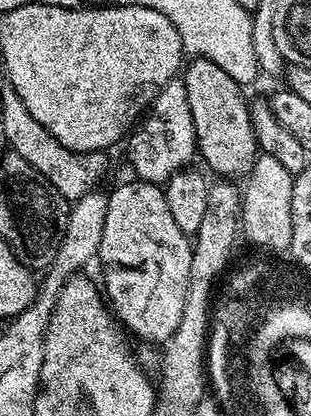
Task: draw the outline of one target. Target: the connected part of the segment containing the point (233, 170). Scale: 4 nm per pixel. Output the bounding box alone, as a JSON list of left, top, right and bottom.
[182,57,260,178]

